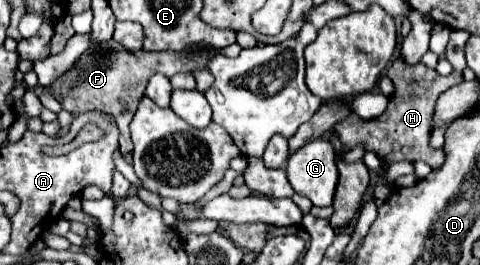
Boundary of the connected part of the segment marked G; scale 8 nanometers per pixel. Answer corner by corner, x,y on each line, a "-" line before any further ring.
319,139
297,149
287,161
287,177
295,193
309,197
313,205
331,205
339,179
333,143

